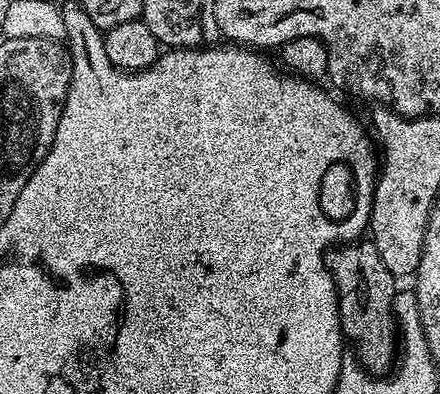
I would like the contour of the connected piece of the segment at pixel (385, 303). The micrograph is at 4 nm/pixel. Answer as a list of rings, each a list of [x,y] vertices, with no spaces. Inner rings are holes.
[[[351,241],[339,246],[328,259],[338,290],[338,316],[343,336],[354,346],[353,358],[372,375],[385,376],[400,355],[400,332],[394,318],[396,276],[380,261],[373,241]]]

